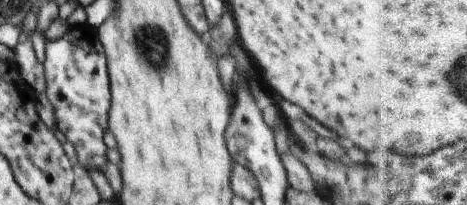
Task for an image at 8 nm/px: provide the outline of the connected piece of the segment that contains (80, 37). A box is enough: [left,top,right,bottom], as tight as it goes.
[45,25,111,172]

